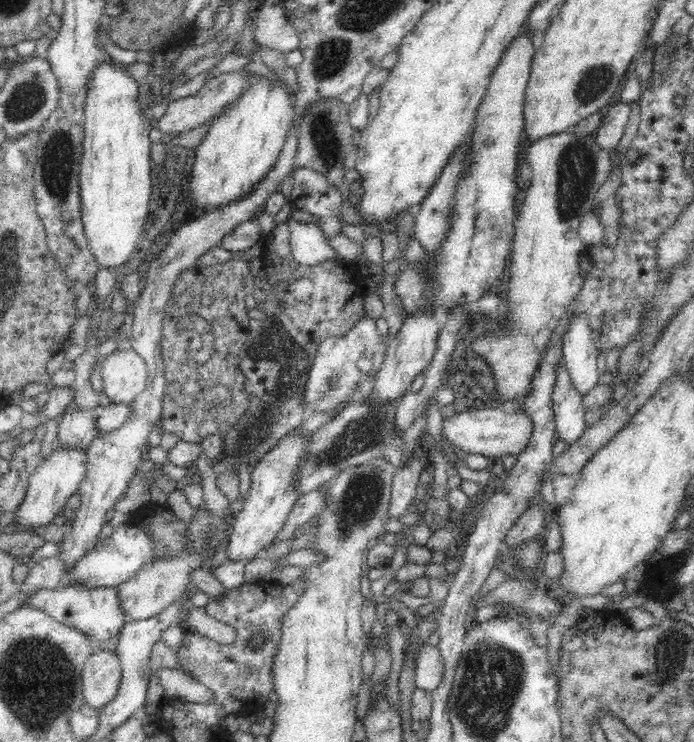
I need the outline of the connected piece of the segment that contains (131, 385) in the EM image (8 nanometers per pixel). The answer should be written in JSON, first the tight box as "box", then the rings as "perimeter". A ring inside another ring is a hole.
{"box":[102,349,146,403],"perimeter":[[[116,349],[102,363],[103,391],[114,403],[132,403],[146,388],[146,361],[134,351]]]}

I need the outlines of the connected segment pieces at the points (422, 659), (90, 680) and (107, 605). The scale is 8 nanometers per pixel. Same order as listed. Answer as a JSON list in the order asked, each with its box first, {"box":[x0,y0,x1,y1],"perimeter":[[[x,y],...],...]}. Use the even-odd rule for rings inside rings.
[{"box":[415,644,444,691],"perimeter":[[[426,644],[419,650],[415,662],[415,685],[426,691],[436,690],[444,672],[440,649]]]},{"box":[81,647,122,711],"perimeter":[[[94,647],[81,677],[84,702],[97,711],[106,706],[116,696],[122,678],[116,651]]]},{"box":[25,585,128,644],"perimeter":[[[61,585],[55,589],[38,589],[31,594],[25,604],[34,608],[38,607],[48,616],[76,628],[86,634],[96,644],[104,643],[114,636],[119,636],[122,626],[128,618],[121,609],[116,587],[88,588],[86,585]]]}]

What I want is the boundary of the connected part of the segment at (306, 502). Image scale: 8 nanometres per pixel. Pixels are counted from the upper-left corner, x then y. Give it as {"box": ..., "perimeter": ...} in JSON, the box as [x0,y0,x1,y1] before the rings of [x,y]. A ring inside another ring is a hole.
{"box":[273,488,328,543],"perimeter":[[[324,488],[302,494],[294,504],[293,510],[290,510],[290,514],[288,514],[288,518],[284,522],[284,528],[282,528],[282,532],[278,532],[278,536],[273,540],[274,543],[292,538],[296,528],[310,522],[312,518],[316,518],[322,512],[322,508],[326,506],[326,502],[328,501],[326,501]]]}

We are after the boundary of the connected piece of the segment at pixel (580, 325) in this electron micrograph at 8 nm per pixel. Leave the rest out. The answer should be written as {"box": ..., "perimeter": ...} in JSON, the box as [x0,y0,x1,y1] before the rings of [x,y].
{"box":[563,315,600,396],"perimeter":[[[576,315],[564,326],[563,360],[572,384],[584,396],[597,385],[600,370],[596,366],[598,349],[592,339],[592,329],[588,327],[588,317]]]}

